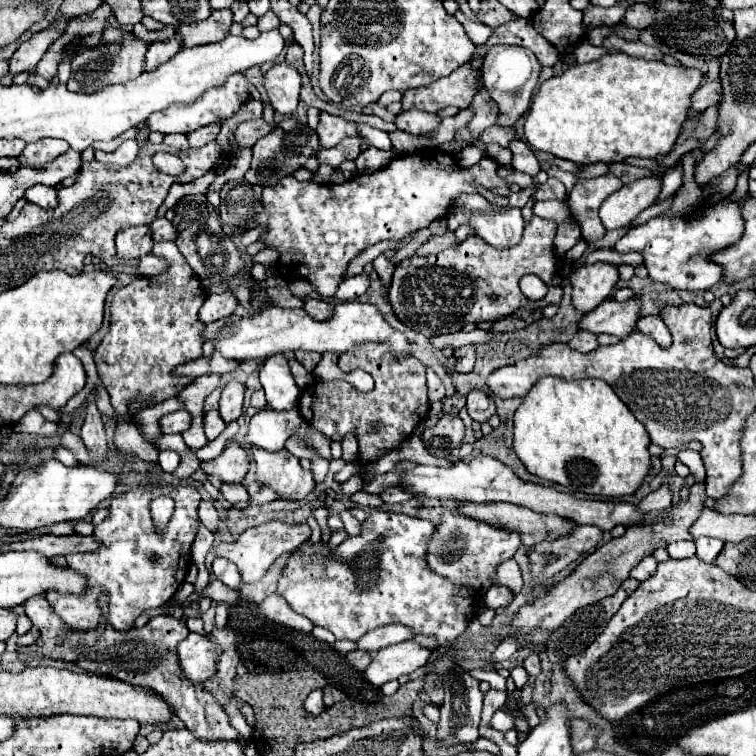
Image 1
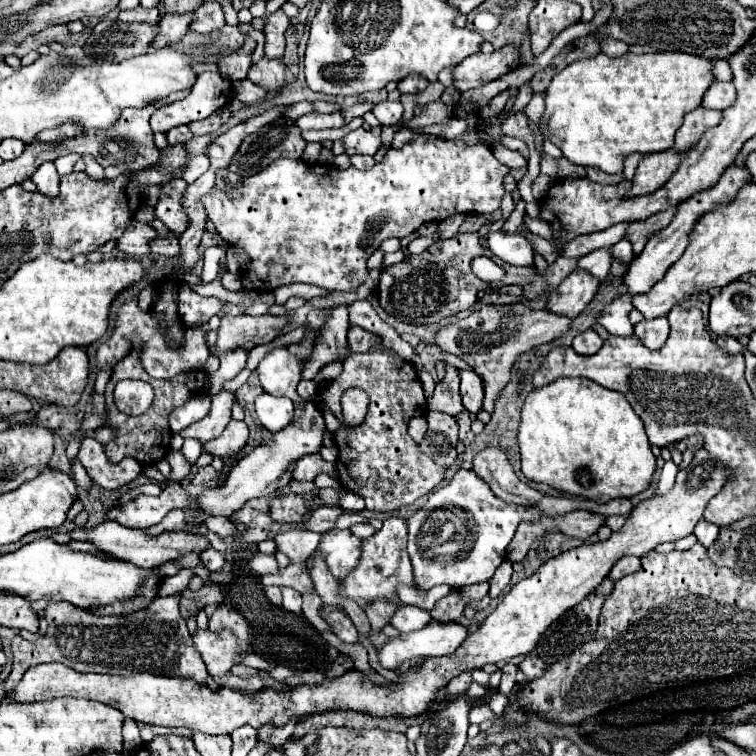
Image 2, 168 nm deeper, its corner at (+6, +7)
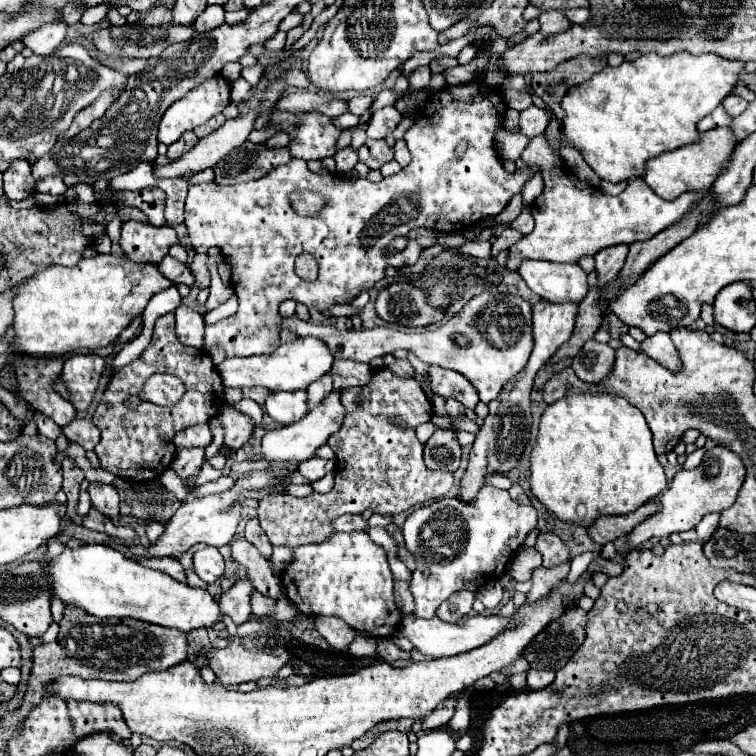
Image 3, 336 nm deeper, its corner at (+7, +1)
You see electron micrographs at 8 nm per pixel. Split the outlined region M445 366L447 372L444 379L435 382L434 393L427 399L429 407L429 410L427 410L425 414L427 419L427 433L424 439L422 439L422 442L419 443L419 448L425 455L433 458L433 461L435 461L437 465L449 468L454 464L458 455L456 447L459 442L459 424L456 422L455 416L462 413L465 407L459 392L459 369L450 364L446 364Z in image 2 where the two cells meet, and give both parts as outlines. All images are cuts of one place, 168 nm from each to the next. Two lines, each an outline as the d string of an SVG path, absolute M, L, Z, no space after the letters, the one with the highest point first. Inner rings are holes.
M450 364L445 366L446 375L442 381L435 382L434 393L427 399L427 404L429 410L438 410L457 416L465 410L459 392L459 369Z
M427 410L427 433L419 443L422 452L437 465L449 468L456 461L459 424L455 416L438 410Z

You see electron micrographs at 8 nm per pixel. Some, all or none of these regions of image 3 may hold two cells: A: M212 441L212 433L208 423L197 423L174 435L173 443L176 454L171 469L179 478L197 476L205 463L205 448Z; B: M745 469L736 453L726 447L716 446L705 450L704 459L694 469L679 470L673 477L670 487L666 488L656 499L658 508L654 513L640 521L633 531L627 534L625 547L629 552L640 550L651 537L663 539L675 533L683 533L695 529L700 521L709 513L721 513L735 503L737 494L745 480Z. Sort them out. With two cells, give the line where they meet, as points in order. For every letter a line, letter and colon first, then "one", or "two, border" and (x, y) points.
A: two, border (176, 448), (181, 446), (202, 446), (204, 448)
B: one

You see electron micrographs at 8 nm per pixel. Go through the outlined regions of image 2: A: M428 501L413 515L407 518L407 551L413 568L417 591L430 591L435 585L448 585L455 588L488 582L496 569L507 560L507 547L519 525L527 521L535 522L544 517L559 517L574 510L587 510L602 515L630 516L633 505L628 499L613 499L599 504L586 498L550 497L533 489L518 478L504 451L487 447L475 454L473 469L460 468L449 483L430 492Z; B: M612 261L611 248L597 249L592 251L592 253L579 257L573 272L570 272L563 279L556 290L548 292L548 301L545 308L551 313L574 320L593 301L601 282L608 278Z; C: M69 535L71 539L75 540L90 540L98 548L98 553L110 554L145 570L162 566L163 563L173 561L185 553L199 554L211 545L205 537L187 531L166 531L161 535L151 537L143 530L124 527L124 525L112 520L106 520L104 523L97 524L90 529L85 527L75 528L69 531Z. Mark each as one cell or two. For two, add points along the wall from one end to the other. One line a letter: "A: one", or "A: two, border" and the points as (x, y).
A: two, border (472, 470), (497, 496), (509, 502), (533, 504), (545, 496)
B: two, border (573, 272), (579, 269), (588, 271), (601, 281)
C: one

